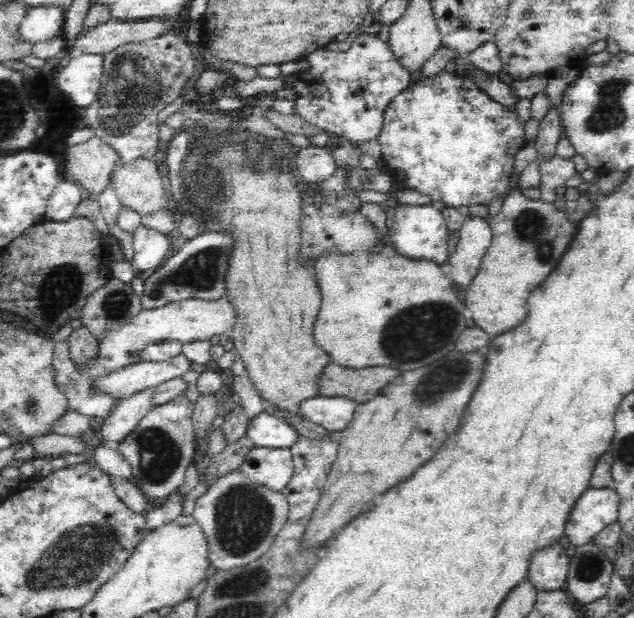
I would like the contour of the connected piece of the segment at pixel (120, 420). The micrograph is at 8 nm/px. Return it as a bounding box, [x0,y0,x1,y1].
[102,391,152,447]

